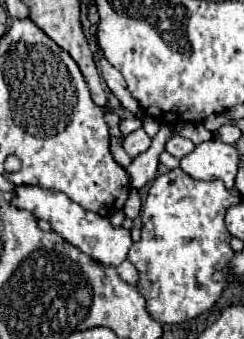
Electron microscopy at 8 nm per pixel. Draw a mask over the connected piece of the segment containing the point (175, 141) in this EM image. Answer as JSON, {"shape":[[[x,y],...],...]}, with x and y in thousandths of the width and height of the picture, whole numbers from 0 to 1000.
{"shape":[[[709,401],[693,419],[684,419],[684,431],[676,431],[676,442],[693,448],[693,454],[709,454],[717,466],[750,466],[750,460],[766,460],[775,448],[791,448],[791,437],[799,437],[799,425],[775,413],[775,407],[750,407],[750,401]]]}

